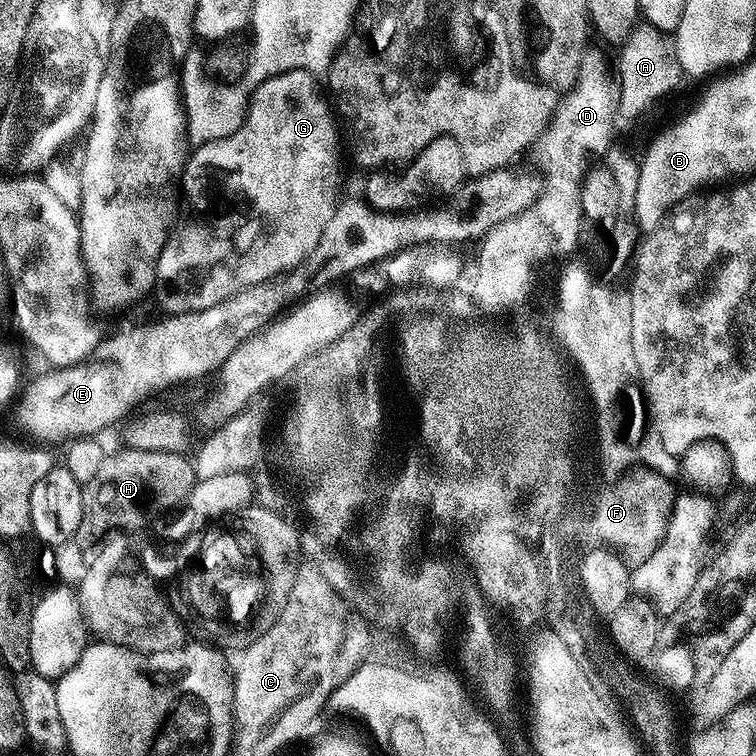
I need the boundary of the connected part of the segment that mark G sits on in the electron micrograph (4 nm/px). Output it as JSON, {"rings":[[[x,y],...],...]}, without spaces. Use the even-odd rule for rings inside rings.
{"rings":[[[296,69],[262,81],[251,91],[244,120],[232,134],[191,149],[190,155],[184,161],[184,171],[178,177],[178,211],[174,217],[174,227],[162,246],[162,254],[158,254],[156,278],[150,284],[153,294],[156,295],[156,304],[162,310],[161,313],[180,315],[183,312],[206,310],[207,307],[221,302],[224,298],[230,298],[247,287],[277,279],[302,265],[319,244],[322,230],[325,229],[326,222],[330,221],[330,216],[334,214],[338,205],[336,195],[340,192],[340,148],[336,145],[336,124],[332,121],[333,109],[330,104],[328,109],[316,80],[317,77],[313,73],[305,69]]]}

